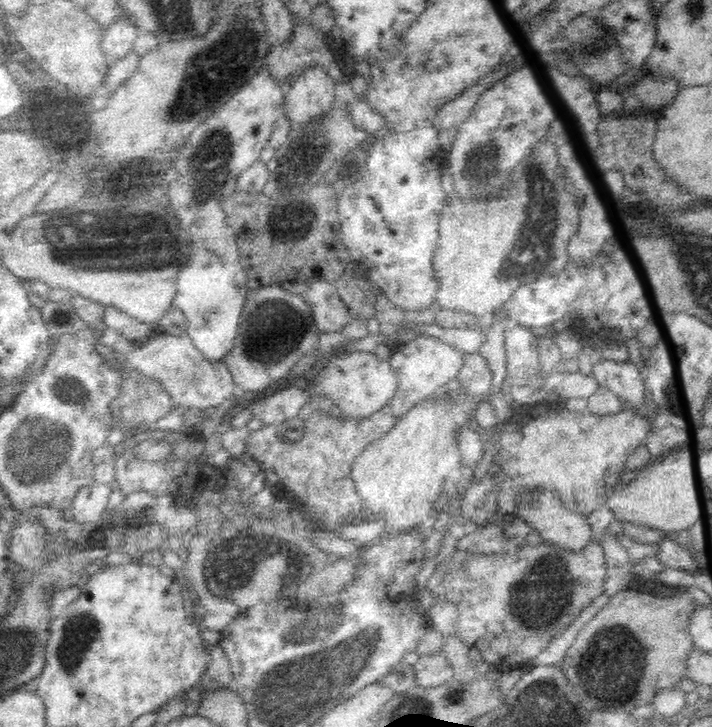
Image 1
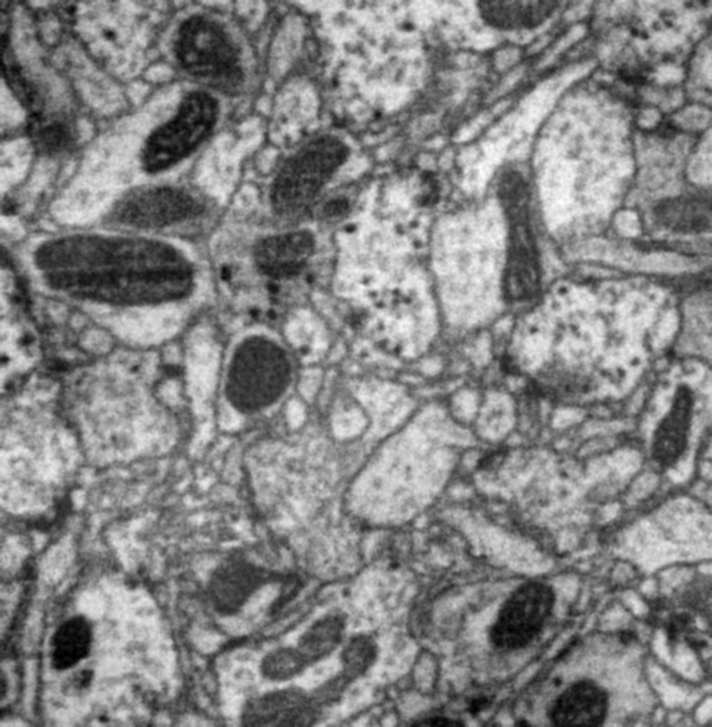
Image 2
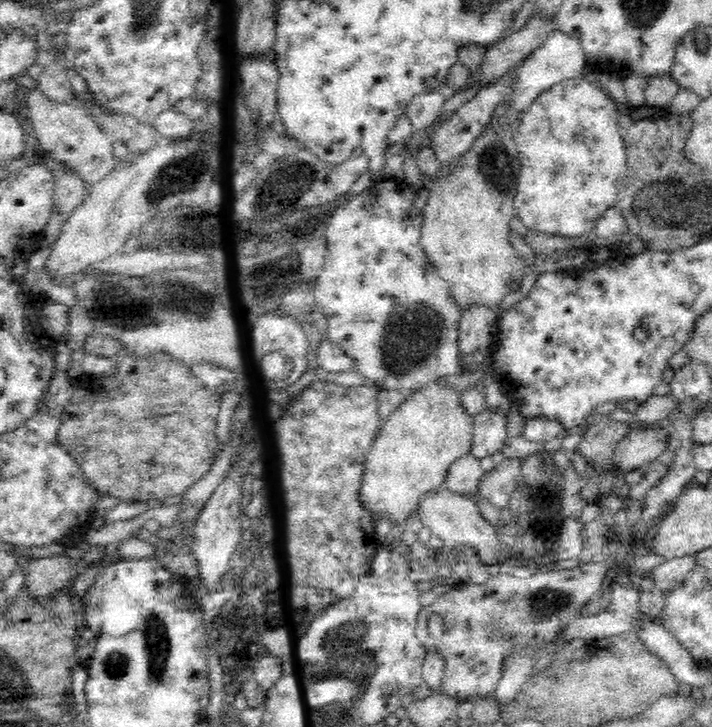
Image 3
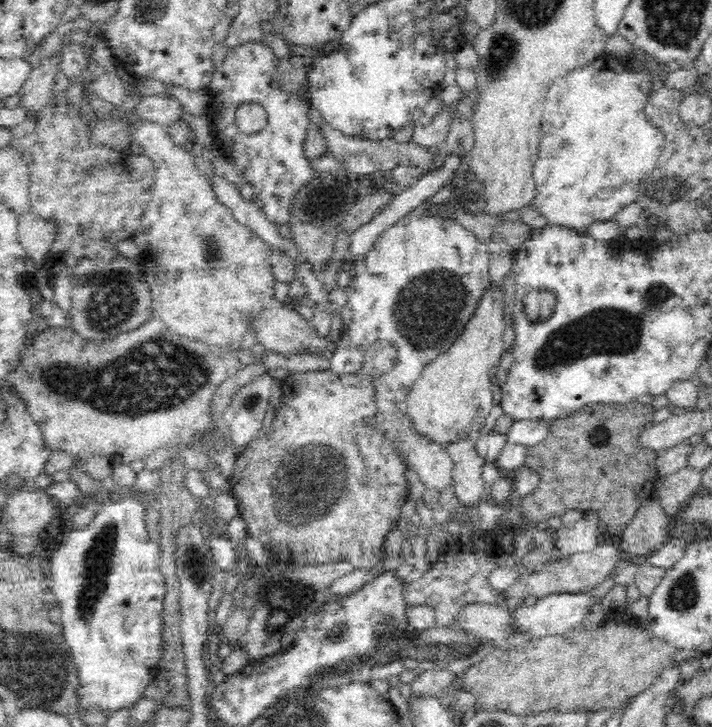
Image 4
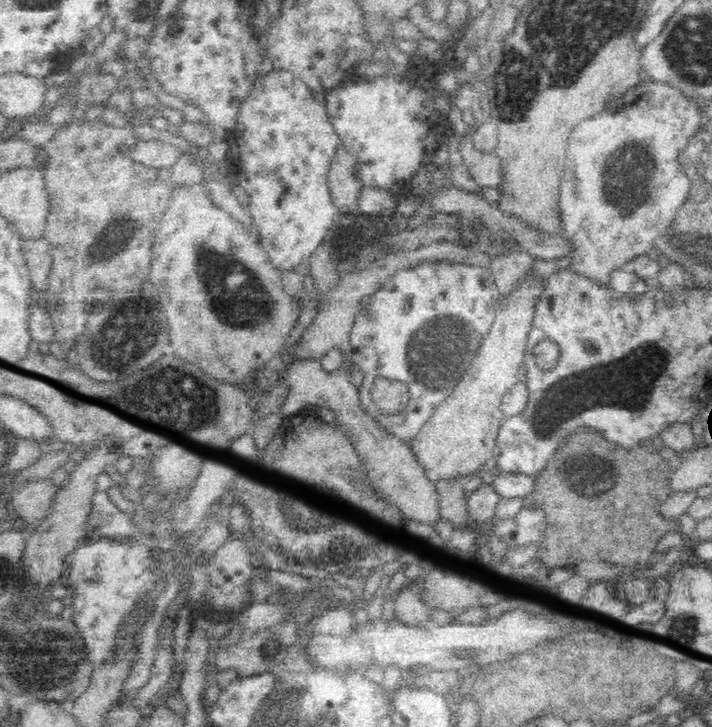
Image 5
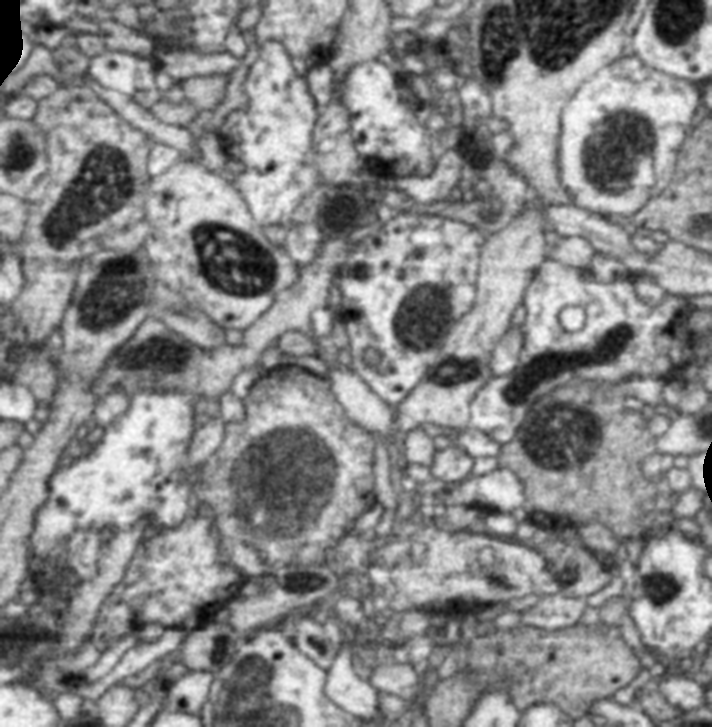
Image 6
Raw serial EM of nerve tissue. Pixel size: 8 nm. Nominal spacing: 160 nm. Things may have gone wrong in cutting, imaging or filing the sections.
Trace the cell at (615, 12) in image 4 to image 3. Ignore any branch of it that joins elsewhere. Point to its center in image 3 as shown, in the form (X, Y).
(562, 58)

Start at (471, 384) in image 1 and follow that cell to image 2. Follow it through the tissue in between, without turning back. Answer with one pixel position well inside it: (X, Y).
(465, 404)

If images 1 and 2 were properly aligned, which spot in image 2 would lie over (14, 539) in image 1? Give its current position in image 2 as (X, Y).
(0, 563)

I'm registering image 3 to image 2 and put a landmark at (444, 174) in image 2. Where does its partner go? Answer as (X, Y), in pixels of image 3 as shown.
(421, 186)

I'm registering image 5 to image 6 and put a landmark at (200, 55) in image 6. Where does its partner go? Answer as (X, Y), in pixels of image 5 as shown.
(216, 88)

